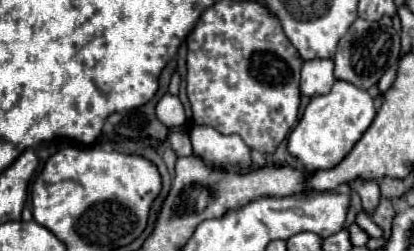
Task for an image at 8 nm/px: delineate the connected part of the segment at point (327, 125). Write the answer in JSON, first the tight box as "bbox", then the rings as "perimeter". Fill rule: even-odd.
{"bbox":[289,80,375,172],"perimeter":[[[335,80],[333,90],[323,96],[313,96],[303,112],[303,118],[289,136],[289,152],[303,162],[307,172],[327,170],[337,166],[357,144],[363,132],[375,118],[375,102],[367,90],[345,80]]]}

